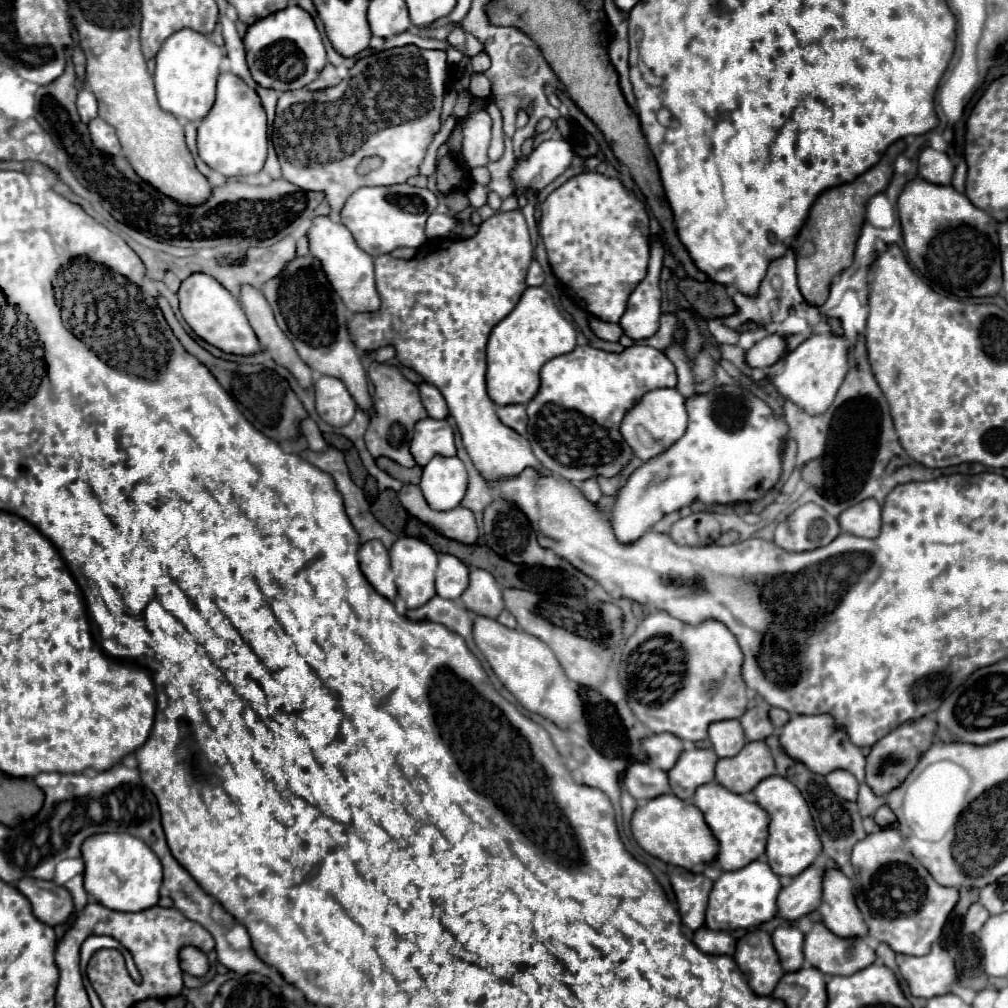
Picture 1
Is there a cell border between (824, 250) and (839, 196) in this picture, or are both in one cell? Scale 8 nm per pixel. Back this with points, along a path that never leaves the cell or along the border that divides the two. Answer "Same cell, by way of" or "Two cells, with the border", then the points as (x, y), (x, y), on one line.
Same cell, by way of (820, 221)

